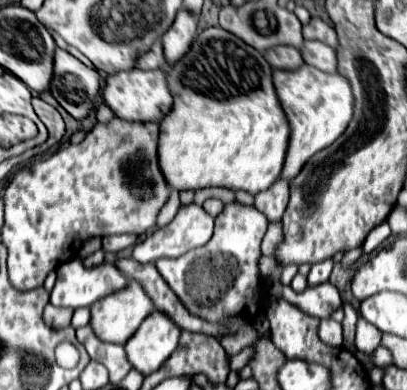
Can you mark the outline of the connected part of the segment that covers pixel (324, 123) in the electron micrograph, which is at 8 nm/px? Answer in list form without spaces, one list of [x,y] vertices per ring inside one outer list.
[[[301,65],[297,71],[273,71],[273,85],[291,127],[289,151],[285,153],[283,179],[293,179],[307,159],[329,147],[349,125],[353,117],[353,93],[345,77],[339,73],[323,73],[311,65]]]

